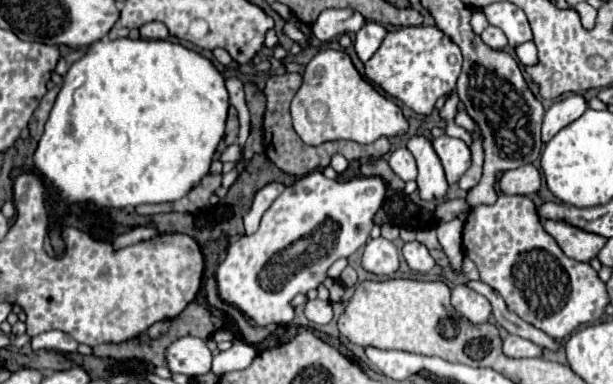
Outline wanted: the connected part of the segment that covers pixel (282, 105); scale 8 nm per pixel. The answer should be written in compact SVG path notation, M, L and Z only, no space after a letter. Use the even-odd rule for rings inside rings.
M286 73L286 75L272 75L266 81L266 87L264 87L264 95L266 95L264 147L266 147L268 159L276 167L280 167L284 173L290 173L290 175L306 175L306 173L310 173L310 171L314 171L318 167L320 169L328 167L328 161L330 161L330 157L334 153L344 155L348 161L364 157L364 149L368 149L368 159L380 159L380 157L390 153L390 141L386 137L380 137L372 145L360 145L360 143L354 143L354 141L336 141L336 143L328 141L328 143L318 145L318 147L310 147L304 141L300 141L296 131L292 129L292 119L290 119L290 101L296 95L296 91L300 89L300 85L302 85L302 77L298 73Z

